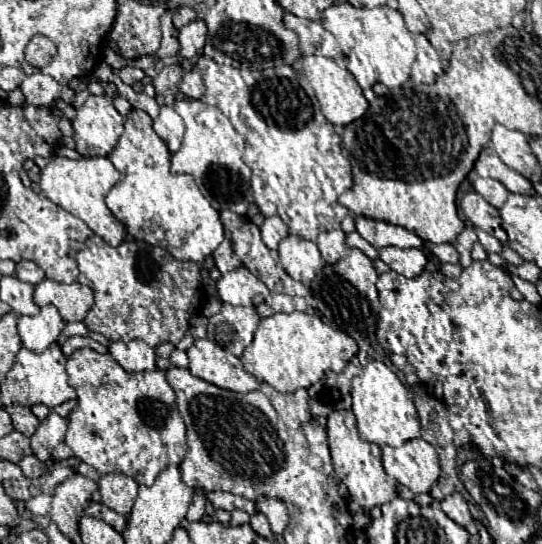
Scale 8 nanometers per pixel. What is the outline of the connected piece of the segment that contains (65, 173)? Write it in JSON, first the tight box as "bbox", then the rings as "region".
{"bbox":[40,157,126,247],"region":[[[52,157],[52,161],[42,169],[40,187],[50,201],[64,207],[68,213],[80,217],[108,245],[118,247],[126,239],[126,227],[112,215],[112,211],[104,203],[106,193],[112,189],[112,185],[118,183],[118,179],[120,173],[108,157],[90,157],[76,161],[66,157]]]}

